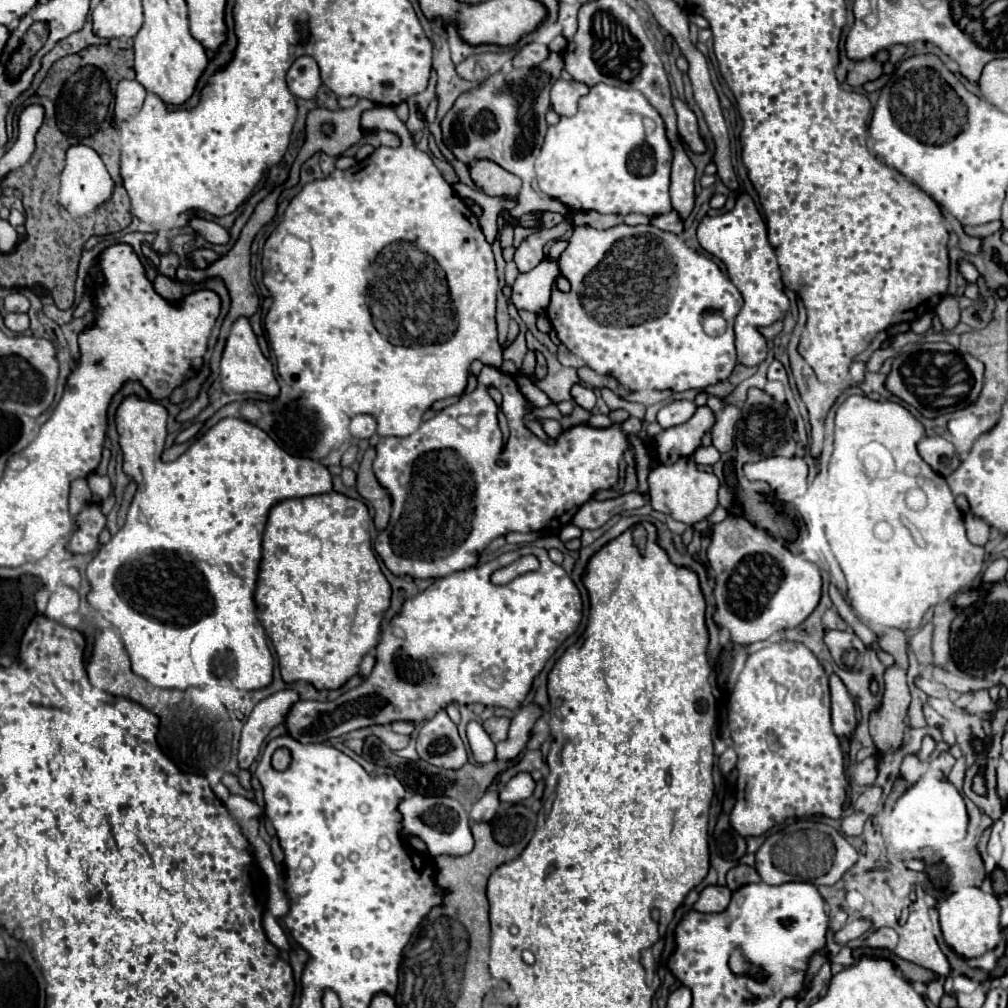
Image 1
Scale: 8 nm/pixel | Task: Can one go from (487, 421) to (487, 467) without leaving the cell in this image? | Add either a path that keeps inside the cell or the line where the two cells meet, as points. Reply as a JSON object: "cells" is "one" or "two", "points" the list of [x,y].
{"cells":"one","points":[[482,444]]}

